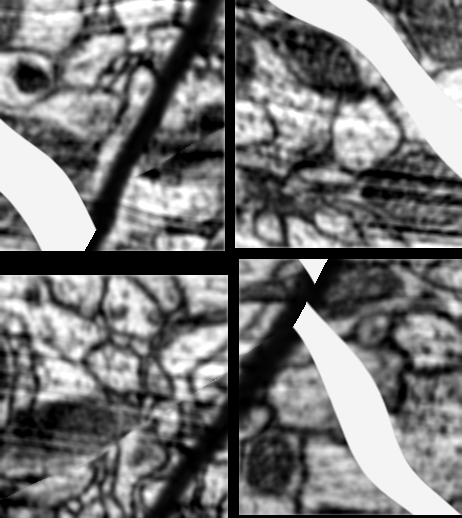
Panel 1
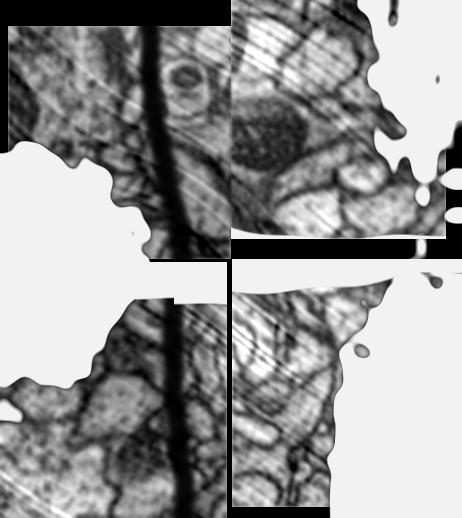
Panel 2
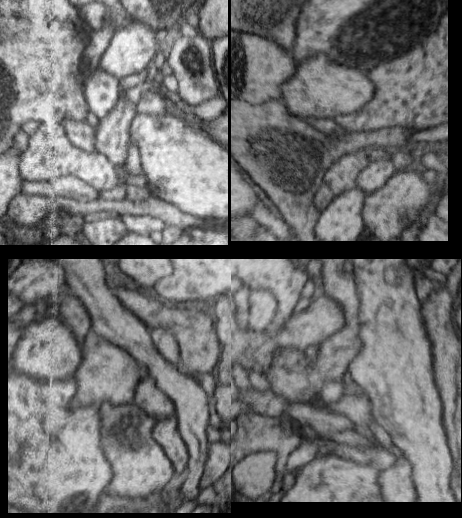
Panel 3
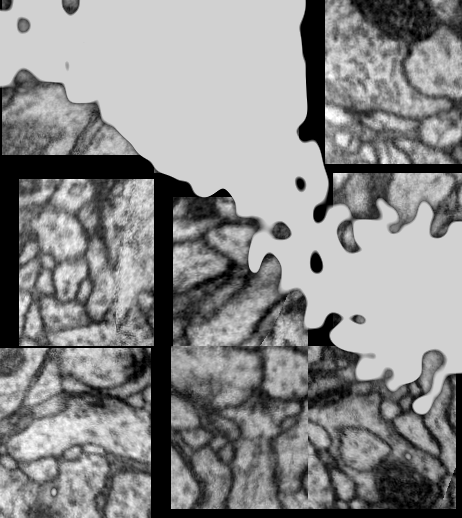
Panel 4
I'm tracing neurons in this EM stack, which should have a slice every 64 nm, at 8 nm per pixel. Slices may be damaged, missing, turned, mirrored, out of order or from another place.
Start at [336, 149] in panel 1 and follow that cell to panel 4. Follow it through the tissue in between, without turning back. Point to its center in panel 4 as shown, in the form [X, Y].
[441, 63]

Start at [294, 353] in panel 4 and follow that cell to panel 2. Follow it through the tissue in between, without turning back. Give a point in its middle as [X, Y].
[311, 218]

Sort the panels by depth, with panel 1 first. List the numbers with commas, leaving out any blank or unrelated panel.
1, 2, 3, 4

